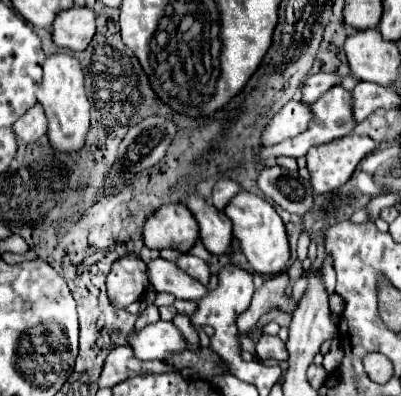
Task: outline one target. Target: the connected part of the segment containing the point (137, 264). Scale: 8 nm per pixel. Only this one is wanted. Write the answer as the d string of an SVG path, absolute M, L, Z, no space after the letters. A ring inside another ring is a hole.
M126 255L114 261L112 271L106 279L108 299L114 307L126 309L130 303L140 301L148 289L146 265L138 255Z

